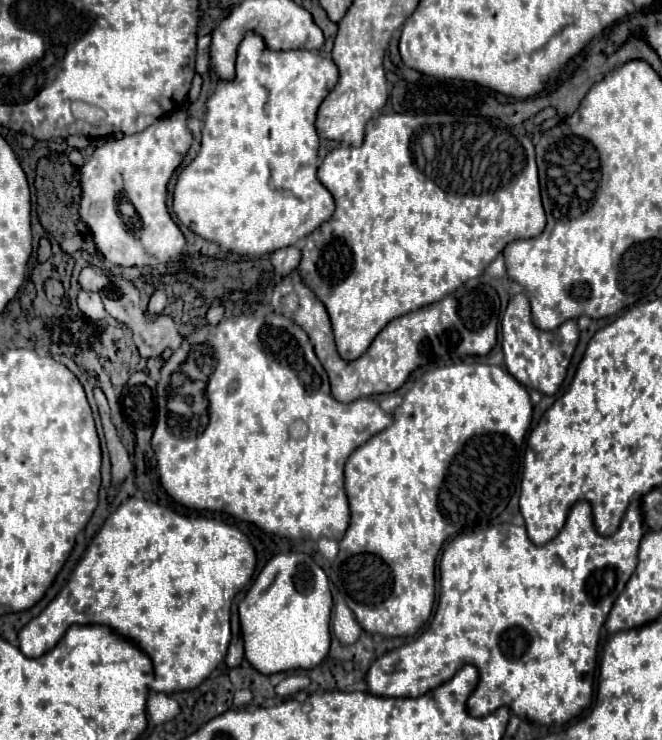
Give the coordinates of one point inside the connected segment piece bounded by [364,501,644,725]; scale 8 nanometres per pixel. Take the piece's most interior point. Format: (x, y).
(528, 618)

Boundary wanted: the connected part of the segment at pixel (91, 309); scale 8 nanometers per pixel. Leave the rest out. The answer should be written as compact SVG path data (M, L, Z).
M80 291L78 293L78 309L92 321L100 321L106 317L106 311L104 311L104 305L102 305L98 293Z

